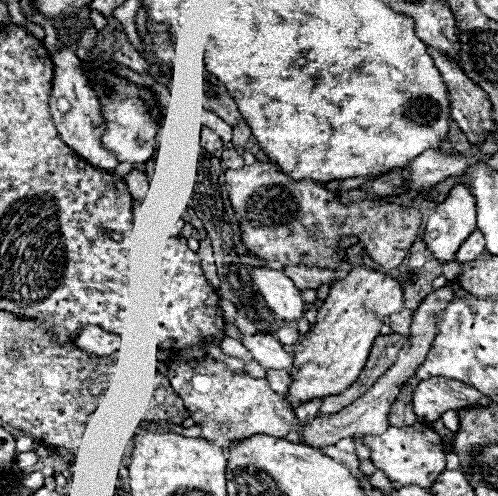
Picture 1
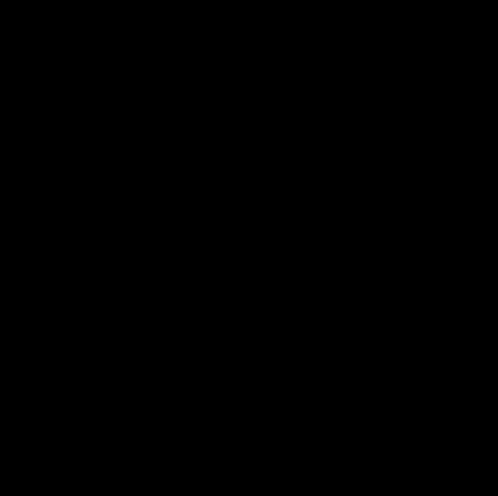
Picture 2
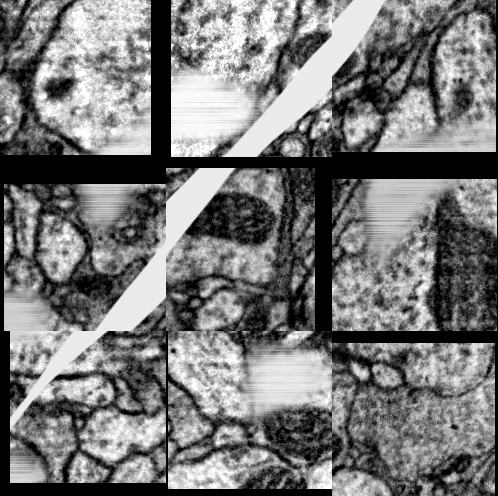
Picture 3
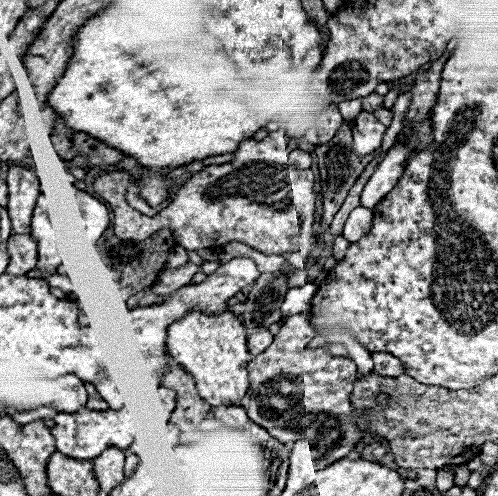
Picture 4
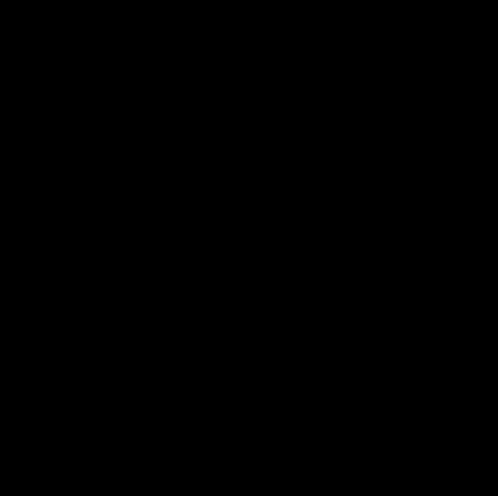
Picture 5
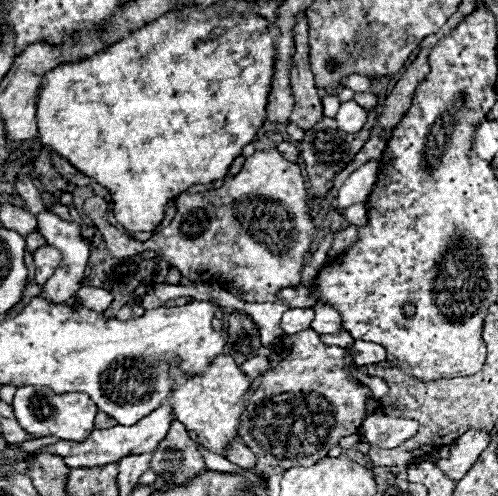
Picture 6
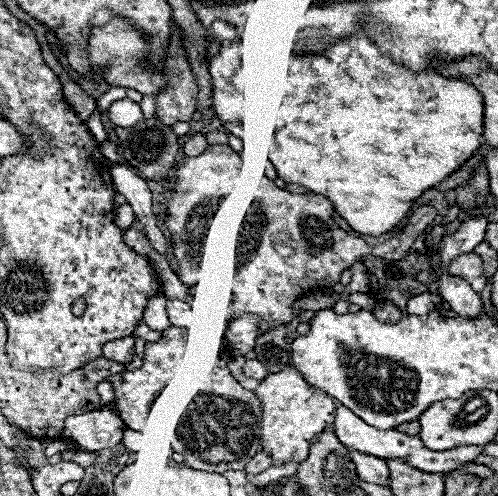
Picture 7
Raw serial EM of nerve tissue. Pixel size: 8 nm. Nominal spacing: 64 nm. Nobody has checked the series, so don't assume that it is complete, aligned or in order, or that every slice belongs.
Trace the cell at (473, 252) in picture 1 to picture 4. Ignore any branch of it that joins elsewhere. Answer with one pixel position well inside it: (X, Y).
(23, 188)

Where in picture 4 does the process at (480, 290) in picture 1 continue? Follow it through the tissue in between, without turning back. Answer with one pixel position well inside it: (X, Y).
(23, 251)

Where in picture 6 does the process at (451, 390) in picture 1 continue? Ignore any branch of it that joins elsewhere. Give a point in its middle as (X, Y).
(69, 417)

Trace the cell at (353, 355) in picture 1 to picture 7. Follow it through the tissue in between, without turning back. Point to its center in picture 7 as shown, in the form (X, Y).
(293, 414)

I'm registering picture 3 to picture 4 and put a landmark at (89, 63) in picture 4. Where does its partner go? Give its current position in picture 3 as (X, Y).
(53, 64)

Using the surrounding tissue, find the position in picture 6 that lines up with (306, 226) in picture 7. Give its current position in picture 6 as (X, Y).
(202, 223)

